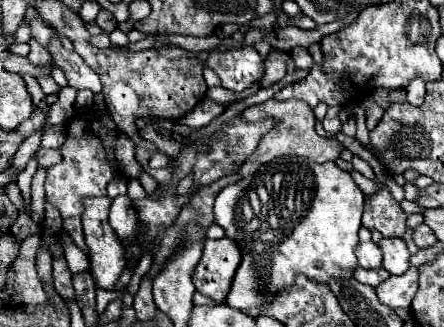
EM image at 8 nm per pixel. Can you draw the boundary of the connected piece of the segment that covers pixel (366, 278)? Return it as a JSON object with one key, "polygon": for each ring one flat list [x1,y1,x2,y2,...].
{"polygon":[[357,267,353,277,355,277,359,283,371,285,371,287,377,287,377,285,383,281,383,279,379,277,379,271,377,271,377,269,363,269,363,267]]}

